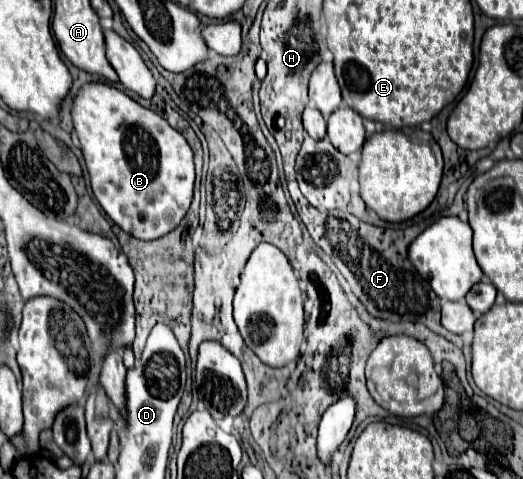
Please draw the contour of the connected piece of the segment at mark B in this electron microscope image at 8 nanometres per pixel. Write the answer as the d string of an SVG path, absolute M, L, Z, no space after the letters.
M107 82L83 84L71 102L71 118L81 142L81 152L87 164L91 190L105 214L123 232L139 240L155 240L175 230L193 202L195 184L193 150L183 138L183 134L177 132L163 116L159 116L151 108L141 106L123 90L113 88Z

